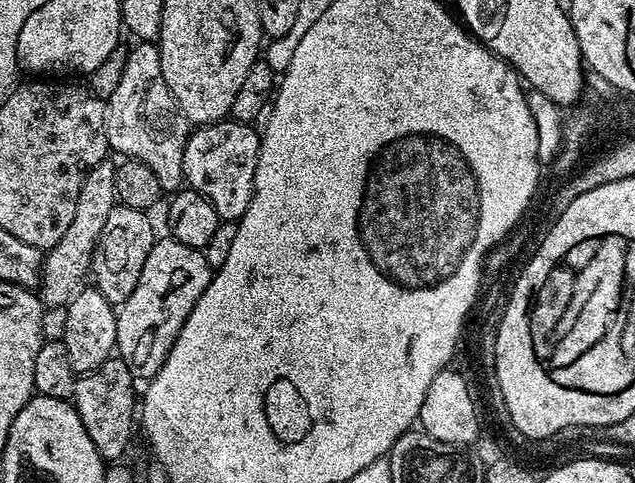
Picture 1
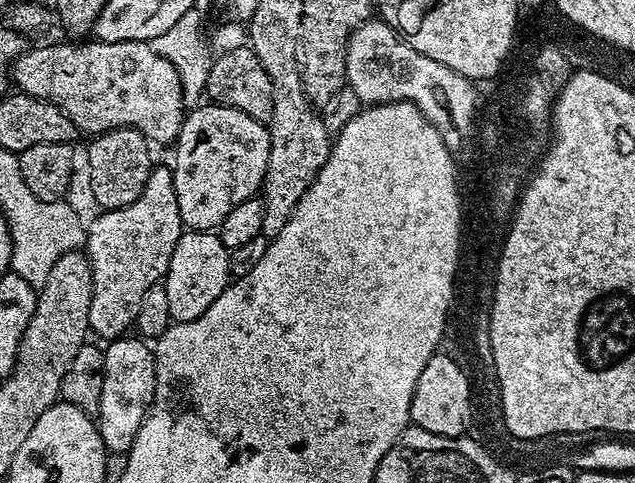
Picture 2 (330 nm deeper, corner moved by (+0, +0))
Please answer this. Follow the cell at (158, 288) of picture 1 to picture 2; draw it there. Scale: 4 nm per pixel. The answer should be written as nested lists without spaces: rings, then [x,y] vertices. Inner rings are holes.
[[[181,231],[170,258],[170,266],[162,281],[166,290],[166,303],[170,305],[173,321],[190,322],[198,318],[226,290],[230,283],[228,271],[229,249],[224,247],[219,235],[211,232]]]

